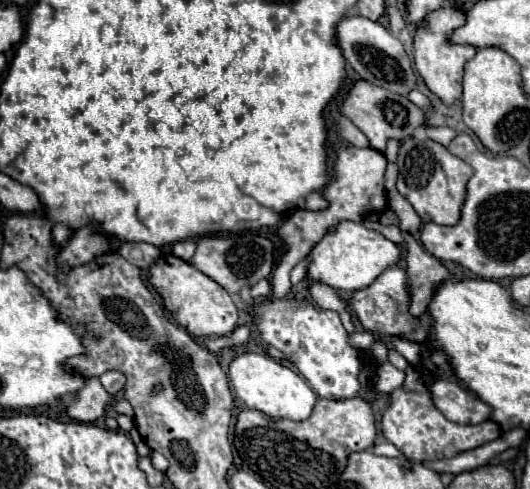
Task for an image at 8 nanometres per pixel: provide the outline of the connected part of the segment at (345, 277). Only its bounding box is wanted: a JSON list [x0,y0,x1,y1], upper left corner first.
[308,221,400,291]

